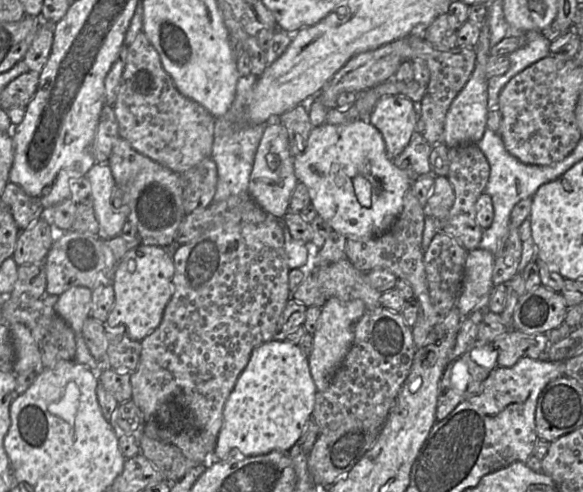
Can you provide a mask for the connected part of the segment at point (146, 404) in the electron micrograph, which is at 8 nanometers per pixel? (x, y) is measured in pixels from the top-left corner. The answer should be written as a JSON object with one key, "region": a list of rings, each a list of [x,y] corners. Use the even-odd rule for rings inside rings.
{"region":[[[268,216],[260,224],[239,224],[233,227],[219,227],[208,230],[189,243],[177,246],[171,253],[174,263],[173,275],[173,294],[167,303],[161,323],[148,336],[143,338],[141,343],[141,353],[137,369],[130,374],[132,386],[132,400],[142,413],[142,425],[148,421],[157,421],[160,423],[157,431],[157,440],[161,440],[177,447],[182,454],[199,464],[207,464],[214,461],[213,451],[216,445],[217,437],[222,426],[223,408],[233,387],[249,362],[251,353],[257,346],[268,342],[277,335],[277,324],[279,318],[291,298],[289,289],[289,271],[287,256],[285,252],[285,239],[283,223],[281,219]]]}

